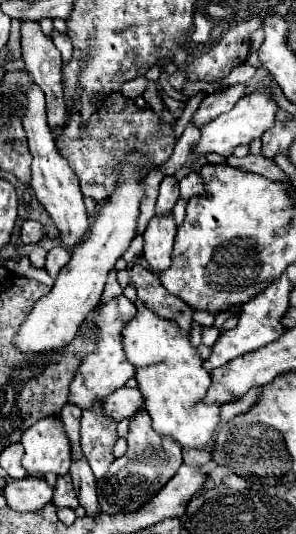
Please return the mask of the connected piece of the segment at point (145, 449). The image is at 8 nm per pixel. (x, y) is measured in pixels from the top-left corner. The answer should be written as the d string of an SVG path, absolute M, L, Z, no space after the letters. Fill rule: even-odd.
M145 411L137 413L137 417L131 419L127 443L129 443L127 453L121 459L115 459L111 463L107 477L97 481L101 511L109 515L117 515L119 511L129 513L131 509L139 509L145 503L149 503L153 495L159 493L161 487L183 465L181 445L177 445L177 441L165 441L165 437L157 437L157 433L153 433L153 427L151 427L151 417Z

